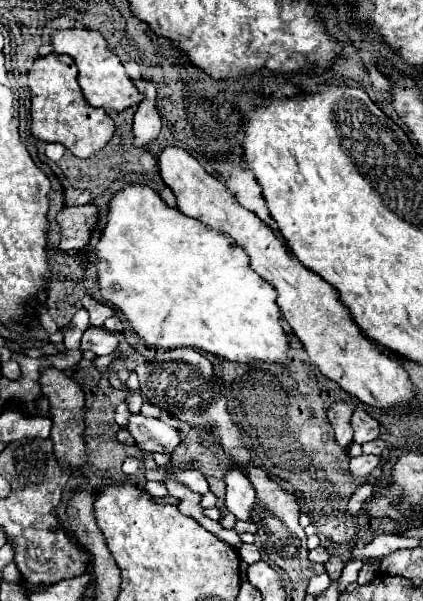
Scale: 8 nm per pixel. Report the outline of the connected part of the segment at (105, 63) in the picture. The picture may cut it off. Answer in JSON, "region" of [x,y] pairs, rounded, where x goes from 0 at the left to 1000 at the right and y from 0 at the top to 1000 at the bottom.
{"region":[[[151,48],[151,52],[128,52],[123,58],[123,78],[132,88],[156,88],[175,98],[184,111],[184,138],[194,145],[199,165],[217,178],[236,178],[251,185],[298,185],[307,178],[322,178],[340,158],[322,148],[312,131],[303,128],[293,108],[284,98],[255,82],[241,55],[213,52],[213,48]]]}

